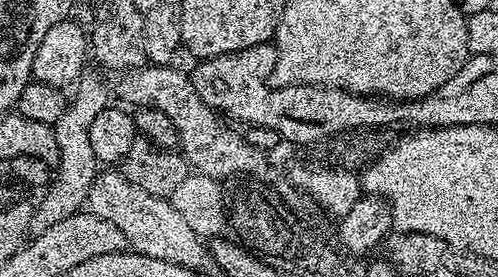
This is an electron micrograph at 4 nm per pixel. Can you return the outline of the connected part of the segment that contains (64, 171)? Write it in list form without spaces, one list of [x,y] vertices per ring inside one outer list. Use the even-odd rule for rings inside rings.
[[[82,89],[67,104],[64,115],[60,115],[54,127],[56,135],[56,147],[58,148],[58,160],[56,162],[56,176],[52,184],[43,192],[42,202],[33,206],[30,215],[30,233],[43,233],[48,227],[68,219],[68,215],[76,215],[83,212],[86,205],[86,194],[90,191],[90,185],[94,182],[100,169],[100,162],[96,155],[92,155],[92,143],[88,139],[88,127],[96,120],[96,115],[107,108],[106,93],[102,89]]]

